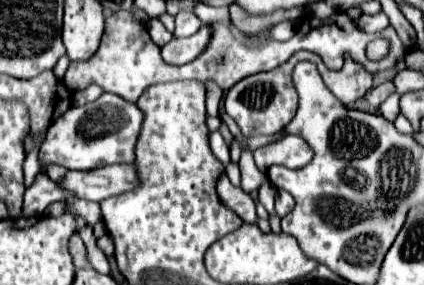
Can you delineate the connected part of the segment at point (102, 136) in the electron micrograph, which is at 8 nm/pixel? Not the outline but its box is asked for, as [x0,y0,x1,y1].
[40,93,144,173]

